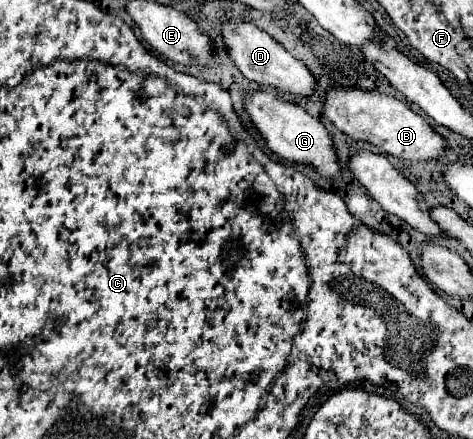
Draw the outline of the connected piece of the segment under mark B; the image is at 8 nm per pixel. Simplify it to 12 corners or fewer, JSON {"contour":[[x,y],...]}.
{"contour":[[332,88],[324,116],[400,160],[440,160],[446,140],[408,104]]}

